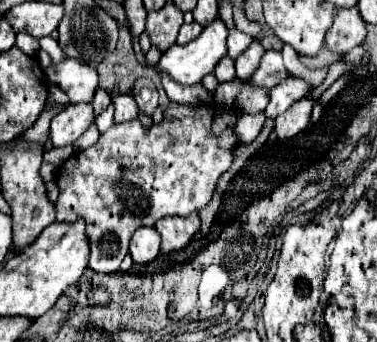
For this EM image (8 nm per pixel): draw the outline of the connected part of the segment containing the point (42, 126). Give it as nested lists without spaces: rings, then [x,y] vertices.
[[[50,107],[50,109],[44,109],[38,123],[34,127],[30,127],[30,131],[26,131],[26,135],[20,135],[22,139],[28,139],[28,141],[34,141],[38,145],[44,145],[46,143],[46,137],[48,137],[48,127],[50,127],[50,119],[56,115],[56,111],[62,111],[62,107]]]

